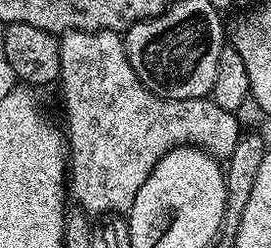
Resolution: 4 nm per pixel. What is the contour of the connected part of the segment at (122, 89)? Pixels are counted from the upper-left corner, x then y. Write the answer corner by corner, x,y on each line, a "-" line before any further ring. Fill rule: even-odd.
67,31
60,36
61,48
59,49
59,61
61,62
61,77
59,88
61,95
65,98
65,127
67,132
67,167
71,172
71,195
77,198
76,206
80,210
93,217
102,215
119,215
128,213
132,209
132,202
139,193
140,186
147,181
147,177
155,169
156,163
164,157
167,152
175,150
176,147
198,147
207,154
212,155
218,161
228,160
231,152
235,149
237,142
241,140
243,128
237,120
238,116
227,109
219,109
219,105
213,103
212,98
204,99
165,99
162,95
156,95
148,91
139,81
135,69
131,69
131,61
125,56
125,40
115,31

